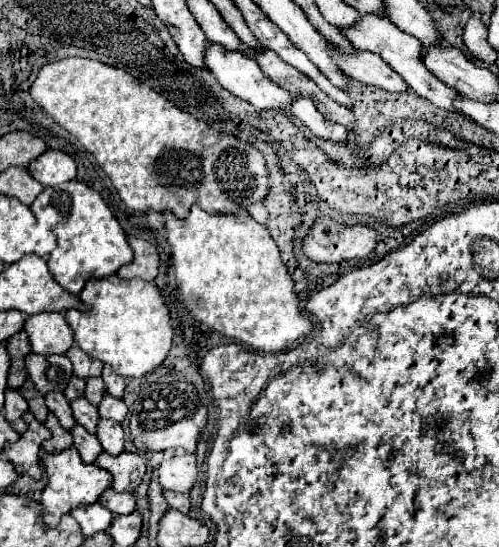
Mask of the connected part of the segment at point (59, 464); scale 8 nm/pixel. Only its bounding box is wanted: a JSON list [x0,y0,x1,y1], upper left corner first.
[43,448,113,528]

